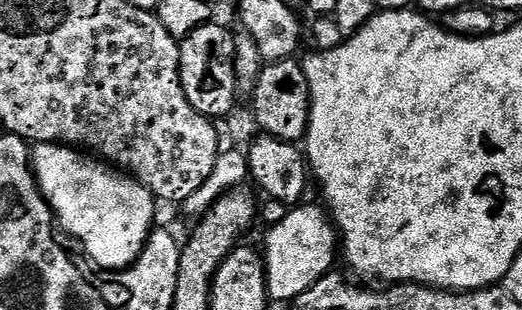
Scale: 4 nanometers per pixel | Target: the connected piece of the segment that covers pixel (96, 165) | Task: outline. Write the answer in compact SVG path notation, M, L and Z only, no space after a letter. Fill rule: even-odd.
M54 143L36 144L32 148L31 167L35 170L35 181L39 185L39 190L51 206L52 214L57 218L58 228L64 234L67 232L69 236L76 237L83 244L84 251L95 260L94 264L98 268L125 269L143 254L147 238L151 236L156 224L154 221L157 199L134 177L78 148Z

